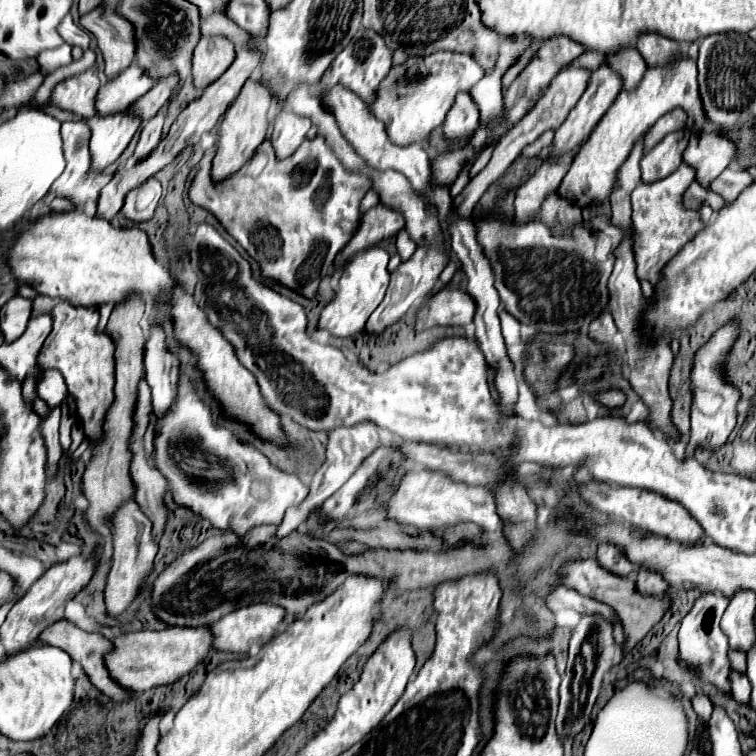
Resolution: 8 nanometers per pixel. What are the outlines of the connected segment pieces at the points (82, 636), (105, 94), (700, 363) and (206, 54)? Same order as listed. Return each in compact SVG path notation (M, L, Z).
M62 619L62 621L56 621L56 623L52 623L48 629L44 629L44 633L40 633L40 643L48 643L48 645L54 645L54 647L60 647L60 649L64 649L70 657L72 657L72 661L74 663L78 663L80 667L82 667L82 671L88 675L88 679L92 681L92 685L98 689L98 691L102 691L104 695L108 695L110 699L126 699L128 697L128 693L120 687L120 685L116 685L110 677L108 677L108 671L104 669L104 655L112 649L112 643L104 637L104 635L100 635L100 633L88 633L88 631L82 631L82 629L78 629L74 623L70 623L70 621L66 621L66 619Z
M132 63L116 79L110 79L100 87L96 99L96 111L98 115L112 115L116 111L124 111L154 85L156 79L150 77L136 63Z
M724 325L722 329L718 329L714 333L714 337L708 341L708 345L704 345L694 359L694 369L692 369L692 429L690 429L690 441L686 447L684 457L688 459L698 447L702 447L704 451L718 451L728 435L732 433L732 429L736 427L736 407L740 401L740 393L724 381L722 375L722 361L728 355L728 349L732 347L732 341L736 339L736 325Z
M202 37L194 49L192 75L194 87L206 89L214 83L234 61L234 43L228 37Z

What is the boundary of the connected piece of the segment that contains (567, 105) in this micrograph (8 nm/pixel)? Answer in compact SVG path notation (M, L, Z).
M568 67L562 73L556 75L556 79L552 81L552 85L548 87L548 91L542 95L542 99L536 103L536 107L532 109L521 121L504 135L494 147L492 151L492 159L490 163L464 187L464 191L454 199L456 201L456 211L462 217L470 217L472 209L476 207L478 199L484 195L484 191L490 187L490 183L494 183L496 179L500 179L511 163L521 154L522 149L528 144L533 143L541 134L549 129L556 131L564 119L568 117L570 109L578 103L578 99L582 97L586 85L590 79L590 71L582 69L582 67Z

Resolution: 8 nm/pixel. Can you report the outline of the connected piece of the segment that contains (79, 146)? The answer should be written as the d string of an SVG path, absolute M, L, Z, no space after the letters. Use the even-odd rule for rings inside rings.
M68 121L61 124L61 137L64 139L64 157L66 169L52 183L48 197L64 197L74 207L84 205L86 201L98 201L100 189L92 189L92 181L98 177L98 171L92 171L88 137L90 129L84 121Z

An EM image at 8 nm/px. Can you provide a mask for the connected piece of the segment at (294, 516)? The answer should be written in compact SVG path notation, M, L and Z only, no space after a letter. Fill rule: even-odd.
M362 423L362 425L354 425L354 427L338 427L338 429L332 429L330 435L328 435L326 461L324 461L324 465L316 471L316 475L310 481L310 493L308 493L308 497L300 505L290 507L286 511L284 519L276 527L276 537L282 539L282 537L288 537L292 531L296 531L308 519L308 515L314 509L318 509L332 493L336 493L350 479L350 475L362 465L362 461L368 455L372 455L378 447L380 447L380 435L378 435L378 427L376 425Z

